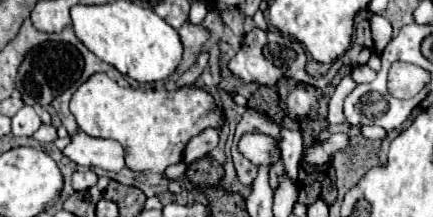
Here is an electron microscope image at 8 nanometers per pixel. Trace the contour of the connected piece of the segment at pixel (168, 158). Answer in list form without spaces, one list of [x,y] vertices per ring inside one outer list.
[[[95,73],[79,85],[71,99],[71,113],[83,133],[119,141],[125,149],[127,169],[135,173],[161,173],[167,165],[183,159],[185,143],[189,143],[193,135],[199,135],[209,127],[219,129],[225,123],[225,111],[217,107],[213,95],[201,87],[183,85],[173,91],[143,91],[121,87],[105,73]]]

